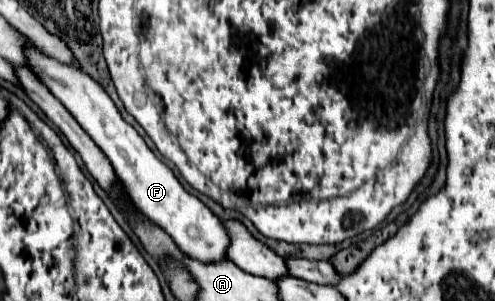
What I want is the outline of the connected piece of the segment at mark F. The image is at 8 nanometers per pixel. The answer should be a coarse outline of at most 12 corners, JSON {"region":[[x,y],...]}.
{"region":[[26,65],[102,147],[138,209],[186,255],[226,259],[220,219],[80,67]]}

